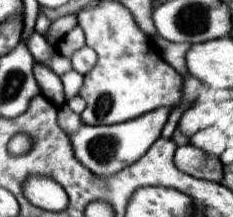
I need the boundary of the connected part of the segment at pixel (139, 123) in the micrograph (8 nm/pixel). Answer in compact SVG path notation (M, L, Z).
M158 108L144 116L138 116L134 120L112 124L112 126L88 126L82 124L80 116L72 110L60 110L58 112L58 124L60 128L70 136L76 158L96 176L114 176L116 172L124 170L128 164L134 164L148 152L150 144L154 144L162 136L162 128L168 122L168 116L174 108Z

